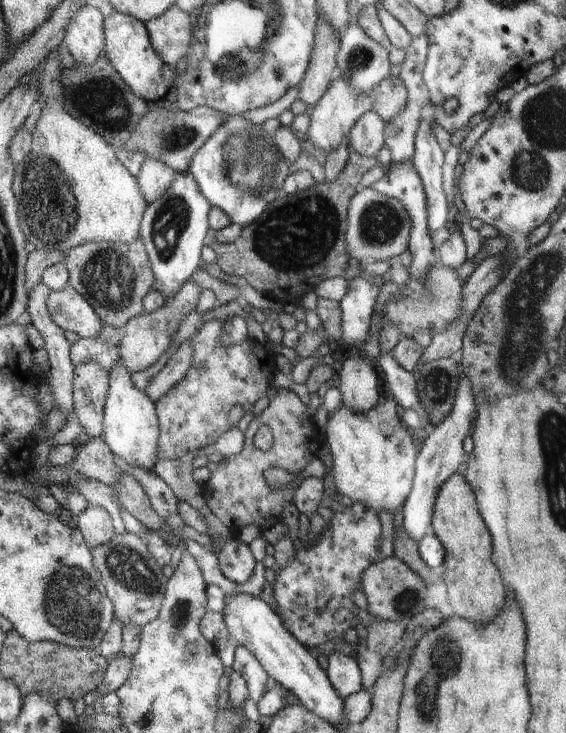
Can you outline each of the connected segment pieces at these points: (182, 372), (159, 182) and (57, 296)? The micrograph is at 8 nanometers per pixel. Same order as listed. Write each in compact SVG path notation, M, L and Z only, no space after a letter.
M189 341L180 344L170 354L168 362L164 365L164 370L160 374L156 374L152 384L146 388L145 394L148 398L156 403L160 397L166 395L173 386L176 386L188 374L192 356L194 356L192 344Z
M147 157L143 160L136 180L147 203L158 200L170 188L174 172L175 170L162 160Z
M69 284L61 291L50 291L46 304L52 320L62 330L70 330L82 339L96 339L102 332L101 318Z

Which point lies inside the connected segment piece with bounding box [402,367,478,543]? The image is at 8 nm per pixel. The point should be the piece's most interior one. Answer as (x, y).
(442, 455)

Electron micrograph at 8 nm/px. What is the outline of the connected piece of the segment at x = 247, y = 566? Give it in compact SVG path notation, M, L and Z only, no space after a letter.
M236 536L228 538L216 555L220 570L228 580L242 584L252 576L256 561L248 544Z

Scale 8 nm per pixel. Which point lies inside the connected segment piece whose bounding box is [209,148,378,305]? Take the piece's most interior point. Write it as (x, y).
(296, 243)

